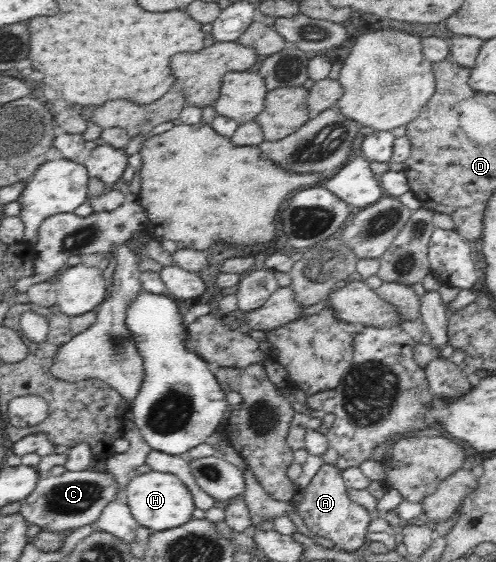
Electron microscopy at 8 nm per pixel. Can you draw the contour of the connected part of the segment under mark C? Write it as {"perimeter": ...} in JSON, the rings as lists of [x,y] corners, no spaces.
{"perimeter":[[[76,470],[67,471],[60,476],[41,476],[37,481],[37,486],[34,491],[23,500],[22,509],[19,513],[22,518],[29,523],[29,525],[38,525],[42,529],[49,532],[64,531],[65,529],[77,529],[84,527],[84,525],[93,524],[102,514],[104,507],[107,507],[111,501],[117,499],[119,491],[124,487],[119,487],[115,475],[108,471],[98,472],[94,470]]]}

